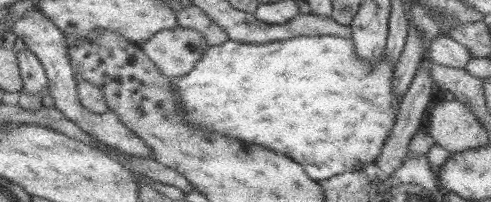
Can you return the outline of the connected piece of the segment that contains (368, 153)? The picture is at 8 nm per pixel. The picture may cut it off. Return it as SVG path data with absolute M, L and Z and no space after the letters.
M320 35L320 36L297 36L288 40L269 42L262 44L250 44L238 40L228 39L219 45L209 47L197 62L197 65L184 76L169 78L171 85L175 88L180 100L184 104L181 117L195 129L210 129L222 132L224 136L232 136L236 140L246 140L250 144L258 144L264 148L270 148L274 152L280 152L284 156L290 156L294 162L304 166L304 172L316 181L332 178L342 172L356 172L363 167L371 168L375 160L381 155L386 139L391 133L391 128L397 120L399 104L393 95L393 66L387 61L386 56L382 63L371 65L360 58L355 51L354 42L351 38Z

